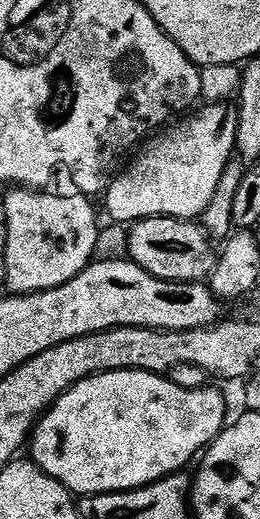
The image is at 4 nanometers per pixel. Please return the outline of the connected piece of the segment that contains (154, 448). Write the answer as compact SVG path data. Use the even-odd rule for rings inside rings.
M105 372L89 376L58 398L39 419L28 452L38 467L56 478L56 482L64 485L75 497L103 496L109 492L143 488L183 471L194 455L197 457L209 448L227 423L226 400L213 386L184 390L157 372Z

